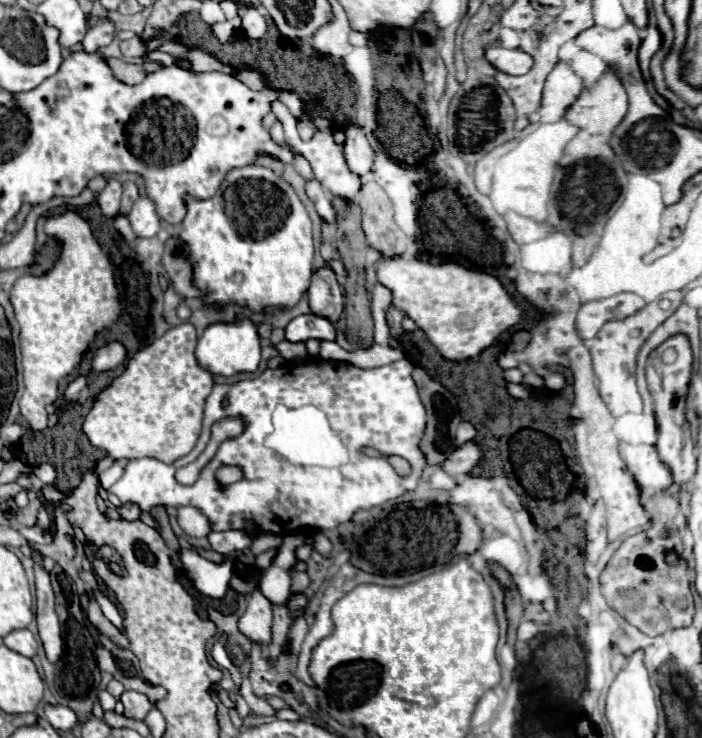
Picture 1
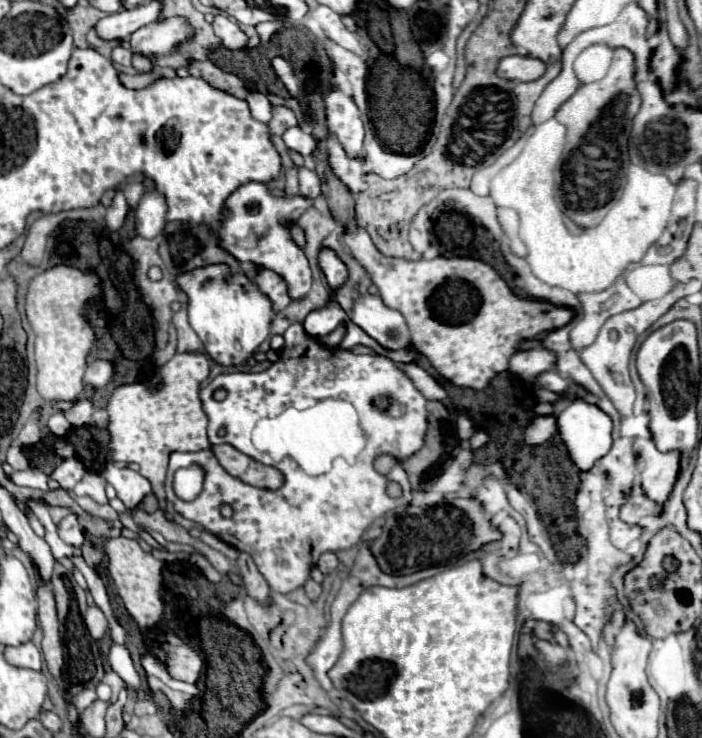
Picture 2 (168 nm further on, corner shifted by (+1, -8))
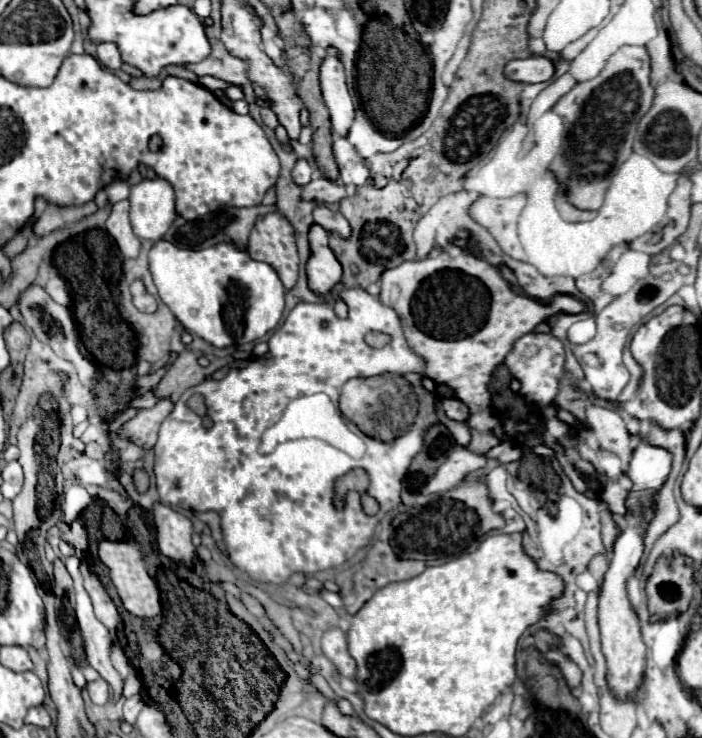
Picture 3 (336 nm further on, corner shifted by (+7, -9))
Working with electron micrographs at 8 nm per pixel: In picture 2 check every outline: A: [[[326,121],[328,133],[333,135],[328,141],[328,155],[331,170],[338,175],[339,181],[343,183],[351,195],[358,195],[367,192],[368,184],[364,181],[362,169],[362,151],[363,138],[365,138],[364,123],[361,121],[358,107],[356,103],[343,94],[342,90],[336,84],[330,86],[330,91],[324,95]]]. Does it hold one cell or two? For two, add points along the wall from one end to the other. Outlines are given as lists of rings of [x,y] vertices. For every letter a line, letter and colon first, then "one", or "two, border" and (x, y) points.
A: two, border (333, 136), (351, 157), (360, 157)

